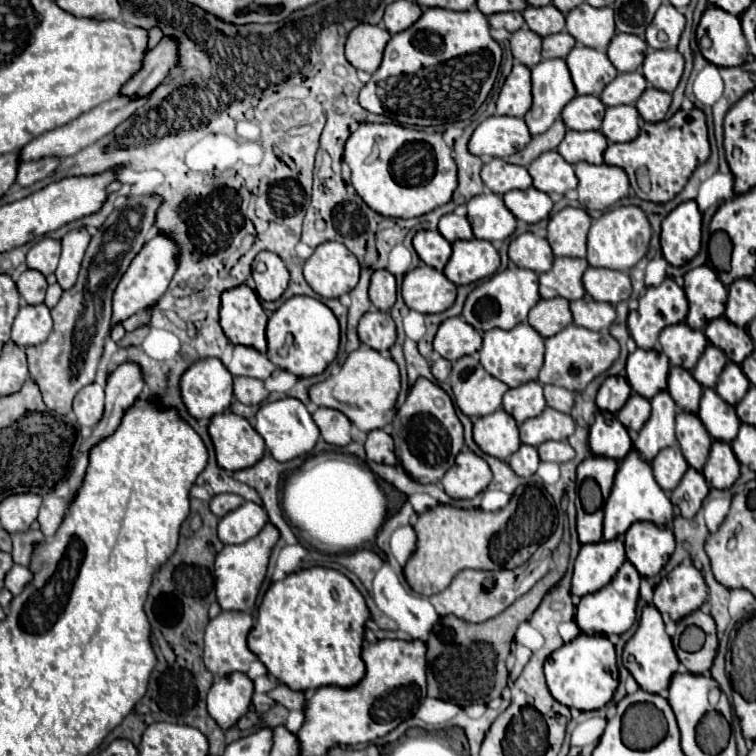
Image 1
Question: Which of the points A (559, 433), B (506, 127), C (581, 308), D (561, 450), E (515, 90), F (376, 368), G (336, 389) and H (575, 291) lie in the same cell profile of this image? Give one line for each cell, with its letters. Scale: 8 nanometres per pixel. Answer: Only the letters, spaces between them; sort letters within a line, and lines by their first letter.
A
B
C
D
E
F G
H

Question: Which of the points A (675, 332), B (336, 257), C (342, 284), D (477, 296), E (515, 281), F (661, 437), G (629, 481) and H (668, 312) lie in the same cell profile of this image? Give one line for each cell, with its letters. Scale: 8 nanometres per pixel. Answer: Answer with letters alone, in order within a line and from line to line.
A
B C
D E
F
G
H

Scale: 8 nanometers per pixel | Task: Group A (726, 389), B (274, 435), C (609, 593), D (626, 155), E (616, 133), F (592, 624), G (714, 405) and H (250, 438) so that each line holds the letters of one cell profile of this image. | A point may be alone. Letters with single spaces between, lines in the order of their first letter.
A
B
C F
D
E
G
H

